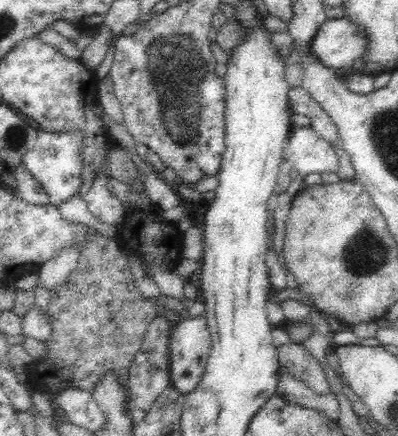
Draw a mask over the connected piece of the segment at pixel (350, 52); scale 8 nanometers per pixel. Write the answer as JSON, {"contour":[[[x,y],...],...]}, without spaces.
{"contour":[[[347,17],[327,19],[311,42],[313,53],[331,68],[363,66],[369,46],[368,33]]]}

